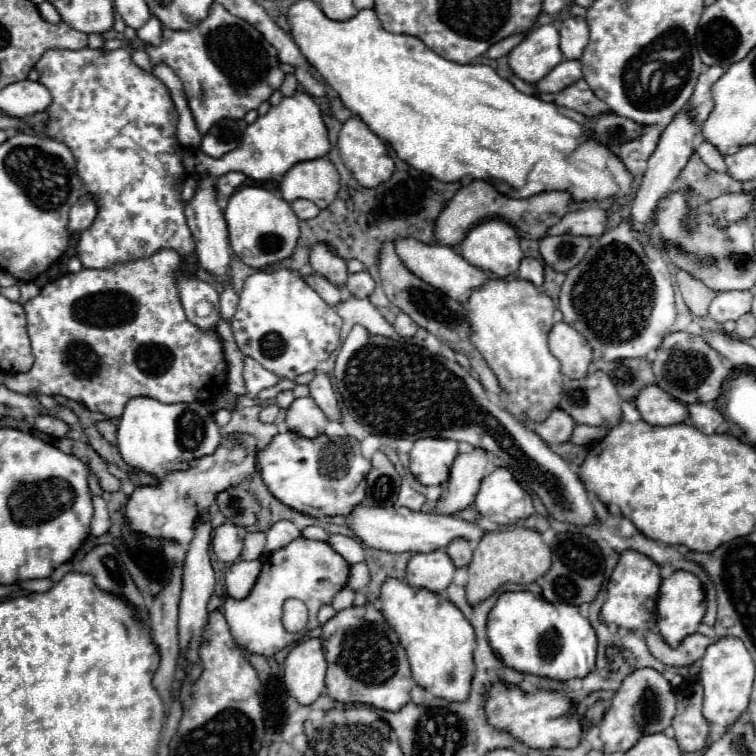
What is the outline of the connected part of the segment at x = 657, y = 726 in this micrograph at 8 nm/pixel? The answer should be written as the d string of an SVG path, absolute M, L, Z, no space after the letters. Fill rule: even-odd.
M641 668L629 674L621 688L615 692L603 722L599 726L599 738L605 744L605 752L625 752L629 750L639 736L647 732L663 732L675 716L675 694L671 684L653 668Z

